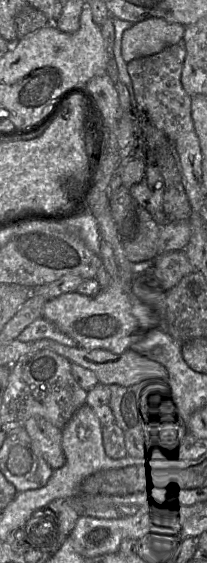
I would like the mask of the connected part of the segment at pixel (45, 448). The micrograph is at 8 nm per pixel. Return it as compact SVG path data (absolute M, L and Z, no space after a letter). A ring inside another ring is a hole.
M31 417L23 423L49 466L53 470L61 468L66 462L62 449L62 429L55 427L42 417Z

